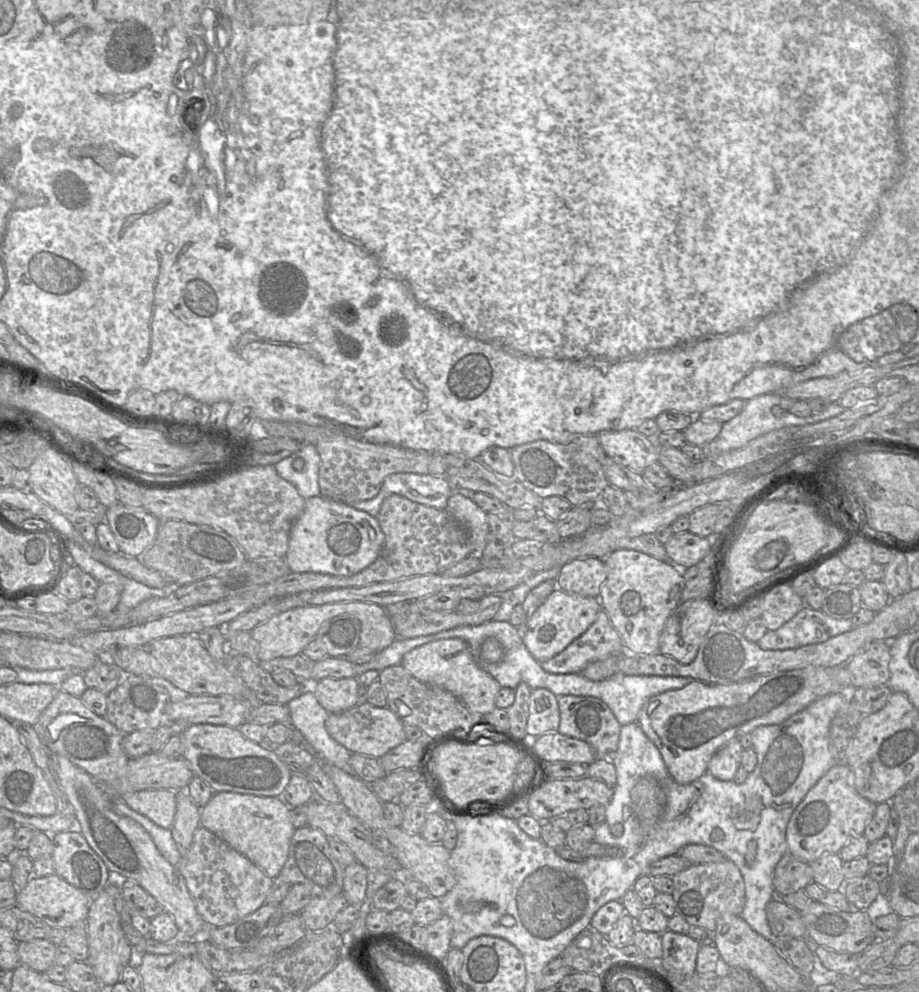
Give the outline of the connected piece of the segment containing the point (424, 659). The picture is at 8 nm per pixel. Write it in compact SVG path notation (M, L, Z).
M440 639L416 647L403 656L401 665L419 681L449 691L474 713L487 715L496 708L495 700L502 687L477 665L463 639Z

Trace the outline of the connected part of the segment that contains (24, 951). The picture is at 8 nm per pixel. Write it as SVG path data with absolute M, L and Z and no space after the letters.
M35 939L18 943L20 964L44 973L55 964L57 946L47 939Z

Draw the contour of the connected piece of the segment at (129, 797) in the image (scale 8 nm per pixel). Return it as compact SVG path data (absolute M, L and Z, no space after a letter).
M143 790L129 793L122 800L159 827L171 829L176 811L176 791Z

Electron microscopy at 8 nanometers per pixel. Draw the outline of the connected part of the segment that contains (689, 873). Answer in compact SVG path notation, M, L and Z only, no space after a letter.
M725 858L720 862L690 864L686 869L672 876L675 901L675 915L684 918L690 925L699 926L714 932L718 919L724 914L741 915L745 906L745 883L737 865Z

